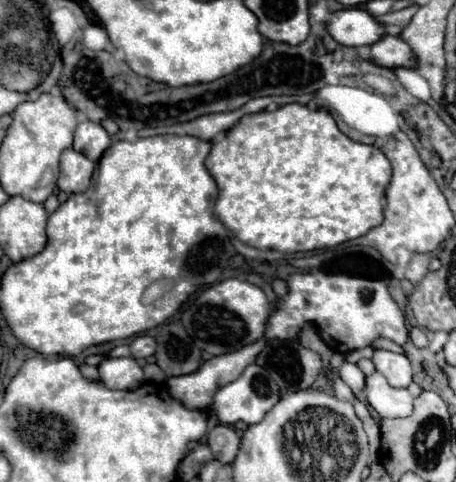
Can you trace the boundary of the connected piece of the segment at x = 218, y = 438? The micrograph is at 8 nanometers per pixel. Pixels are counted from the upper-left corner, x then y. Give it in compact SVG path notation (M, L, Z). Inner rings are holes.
M218 425L208 433L208 445L214 453L214 457L222 463L232 463L236 453L238 453L238 445L240 445L240 437L236 435L234 427L228 425Z

